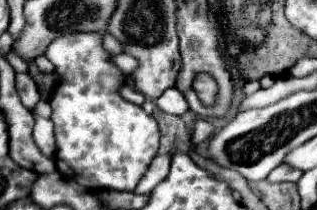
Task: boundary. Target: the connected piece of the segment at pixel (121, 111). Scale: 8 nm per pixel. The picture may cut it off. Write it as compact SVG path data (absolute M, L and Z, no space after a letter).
M71 33L59 39L53 39L43 53L49 55L49 61L55 65L55 71L63 77L59 87L51 97L55 123L55 139L57 153L55 163L63 177L77 181L87 189L115 189L125 191L123 187L137 187L137 181L147 171L149 163L157 155L159 149L159 127L153 117L149 117L141 107L119 97L119 85L123 83L123 73L111 63L111 55L101 47L99 33Z

